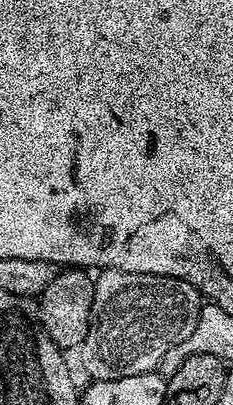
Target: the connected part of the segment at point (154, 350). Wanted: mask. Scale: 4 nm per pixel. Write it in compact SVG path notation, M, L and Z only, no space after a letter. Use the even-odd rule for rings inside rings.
M119 269L101 270L94 280L94 306L91 308L90 329L80 348L82 365L87 378L96 381L124 379L128 375L152 373L159 368L161 359L172 347L188 339L196 331L196 319L200 315L204 298L198 288L184 279L133 273Z

